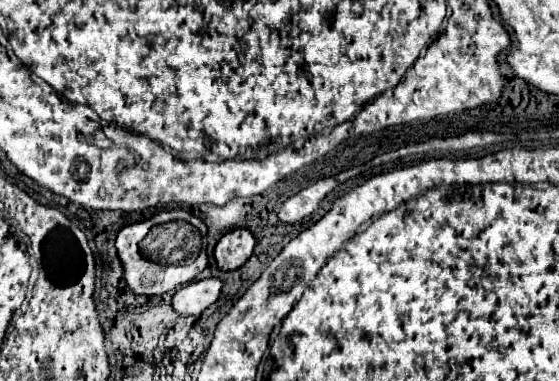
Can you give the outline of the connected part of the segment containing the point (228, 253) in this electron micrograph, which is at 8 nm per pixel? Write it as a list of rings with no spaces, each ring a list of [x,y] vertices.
[[[235,228],[227,232],[215,246],[217,268],[221,272],[237,270],[249,260],[249,256],[253,254],[253,246],[255,246],[255,238],[247,228]]]

